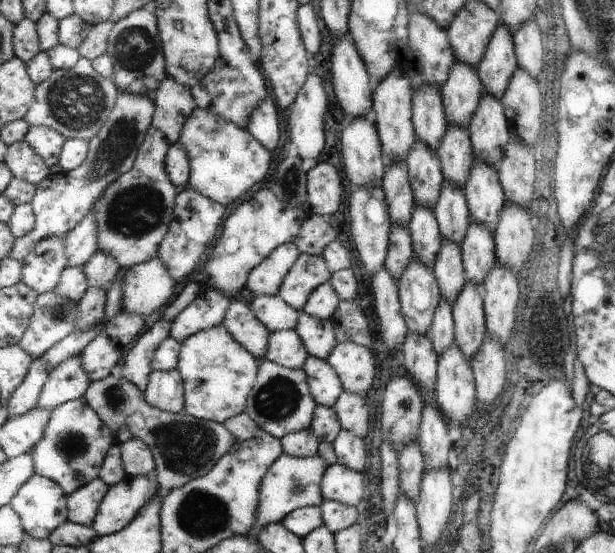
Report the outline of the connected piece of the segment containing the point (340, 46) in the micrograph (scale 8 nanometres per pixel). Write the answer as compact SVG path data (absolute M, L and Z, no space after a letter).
M350 36L334 40L331 57L333 89L347 120L371 117L372 93L369 72Z

